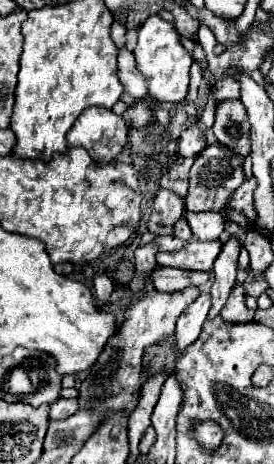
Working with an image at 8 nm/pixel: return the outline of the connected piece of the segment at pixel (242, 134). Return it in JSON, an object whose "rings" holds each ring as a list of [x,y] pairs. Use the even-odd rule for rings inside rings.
{"rings":[[[229,98],[219,102],[215,110],[213,134],[221,144],[233,148],[237,154],[249,154],[249,122],[241,100]]]}

